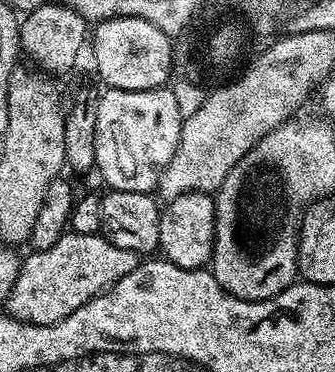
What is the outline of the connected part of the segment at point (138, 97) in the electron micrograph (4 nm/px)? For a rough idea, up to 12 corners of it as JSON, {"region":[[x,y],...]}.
{"region":[[169,88],[98,95],[95,170],[151,194],[179,147]]}

